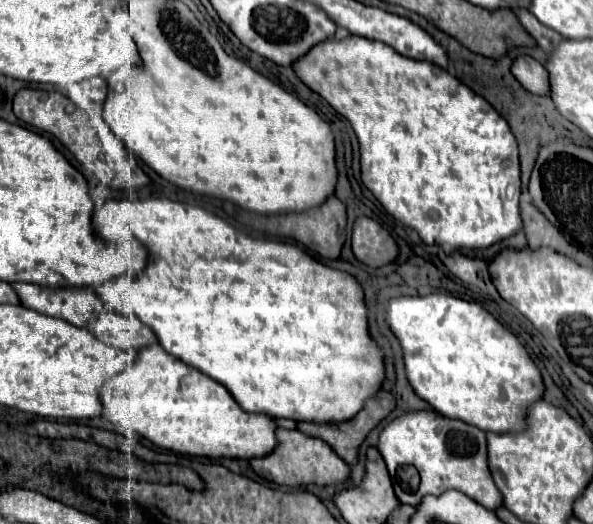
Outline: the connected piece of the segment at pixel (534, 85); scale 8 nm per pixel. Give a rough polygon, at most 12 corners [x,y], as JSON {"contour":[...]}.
{"contour":[[529,55],[511,65],[531,93],[547,95],[547,71]]}

